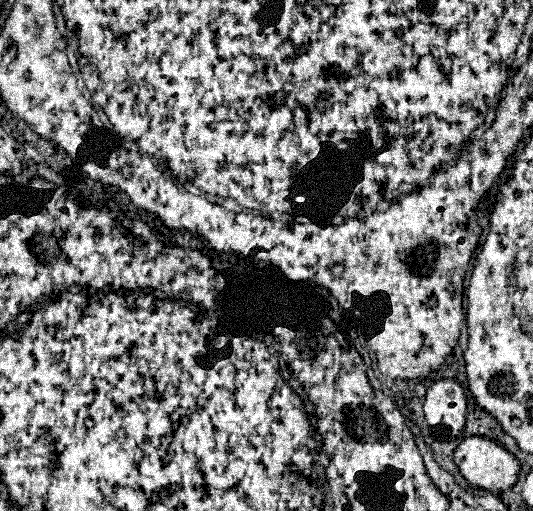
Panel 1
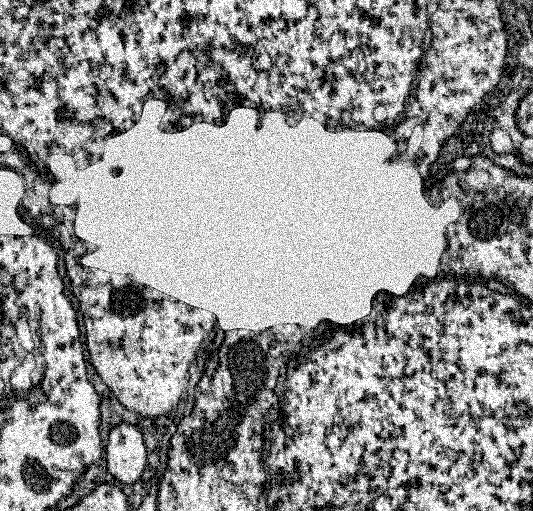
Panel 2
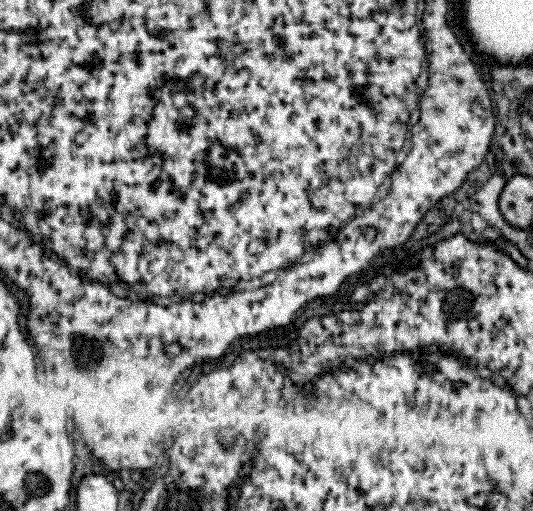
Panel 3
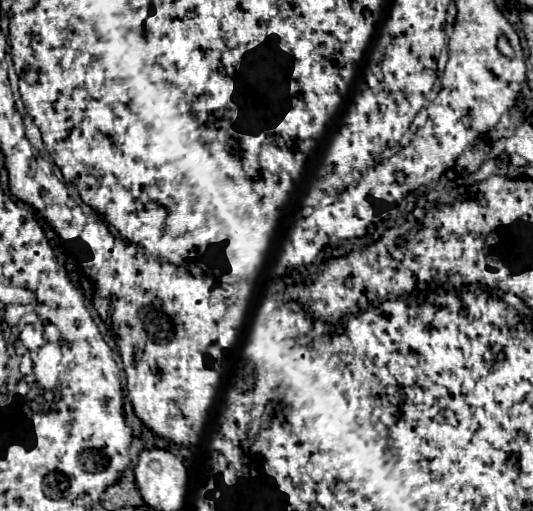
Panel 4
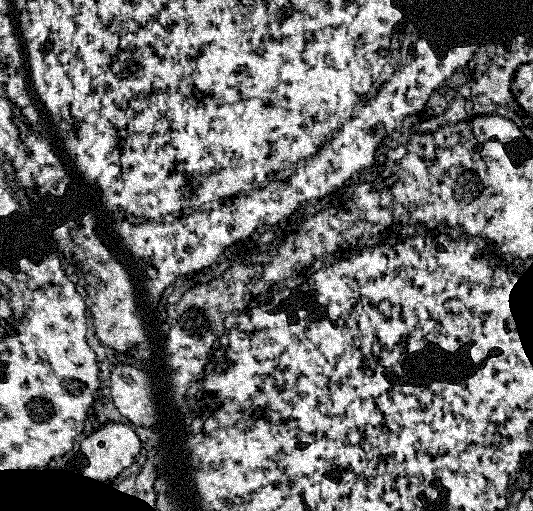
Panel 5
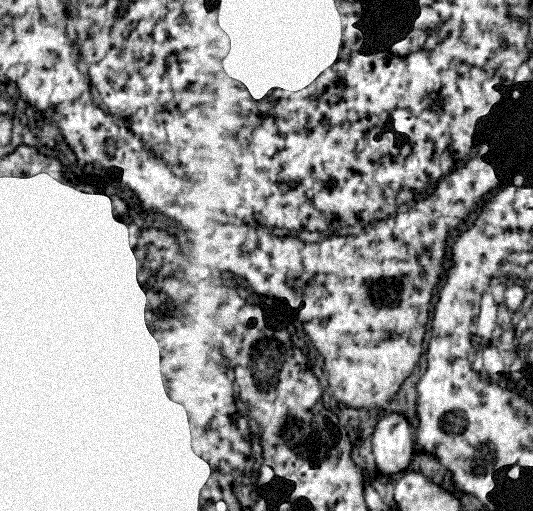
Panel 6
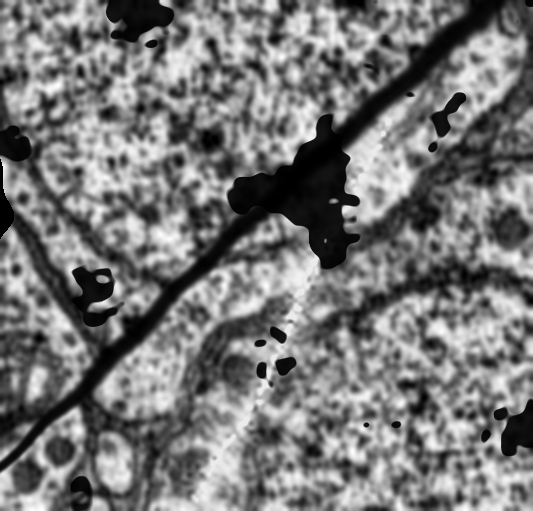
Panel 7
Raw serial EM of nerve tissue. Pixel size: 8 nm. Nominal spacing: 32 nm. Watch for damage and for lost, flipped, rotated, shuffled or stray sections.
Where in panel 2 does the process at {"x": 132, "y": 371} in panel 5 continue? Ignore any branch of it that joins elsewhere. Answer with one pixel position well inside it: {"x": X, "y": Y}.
{"x": 126, "y": 458}

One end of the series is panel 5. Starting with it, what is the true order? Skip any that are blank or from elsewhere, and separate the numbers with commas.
5, 7, 4, 1, 3, 6, 2

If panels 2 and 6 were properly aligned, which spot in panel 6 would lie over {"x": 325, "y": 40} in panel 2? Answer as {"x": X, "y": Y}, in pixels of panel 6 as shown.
{"x": 173, "y": 24}

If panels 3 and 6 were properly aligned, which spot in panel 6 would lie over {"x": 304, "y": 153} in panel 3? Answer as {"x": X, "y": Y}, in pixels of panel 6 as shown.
{"x": 180, "y": 67}

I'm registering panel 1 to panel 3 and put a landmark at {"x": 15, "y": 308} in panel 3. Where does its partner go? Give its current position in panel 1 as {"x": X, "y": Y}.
{"x": 487, "y": 213}

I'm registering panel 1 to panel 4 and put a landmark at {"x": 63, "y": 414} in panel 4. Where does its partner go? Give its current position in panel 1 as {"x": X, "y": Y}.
{"x": 524, "y": 336}

